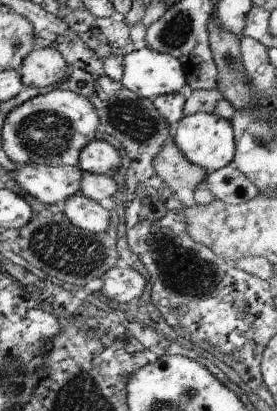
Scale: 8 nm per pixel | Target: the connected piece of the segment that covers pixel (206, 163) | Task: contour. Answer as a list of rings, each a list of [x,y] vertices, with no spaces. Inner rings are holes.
[[[198,112],[184,116],[177,125],[176,137],[173,139],[178,149],[190,163],[212,173],[232,163],[235,156],[235,139],[230,121],[214,114]]]

